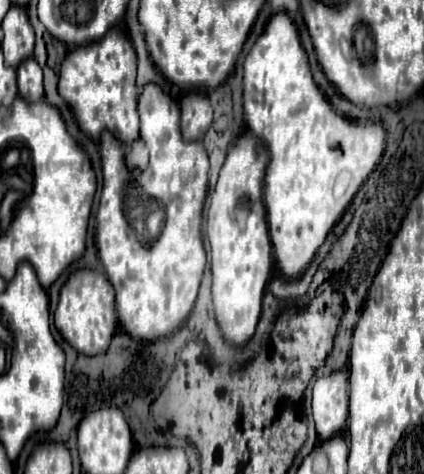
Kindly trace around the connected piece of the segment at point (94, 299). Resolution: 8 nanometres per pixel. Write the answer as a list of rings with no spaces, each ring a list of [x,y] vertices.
[[[79,269],[73,271],[67,283],[61,289],[59,305],[55,311],[55,325],[61,335],[75,347],[79,353],[97,355],[109,347],[109,341],[117,329],[115,313],[115,291],[103,273]]]

